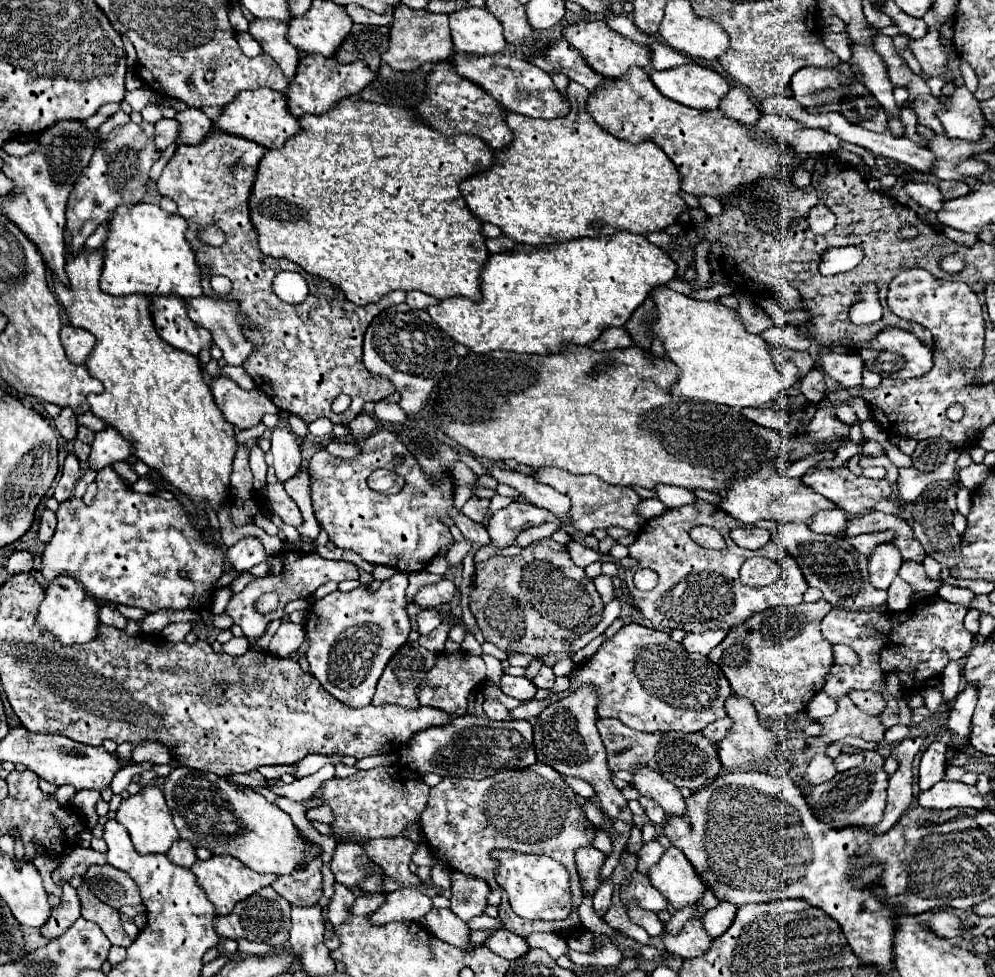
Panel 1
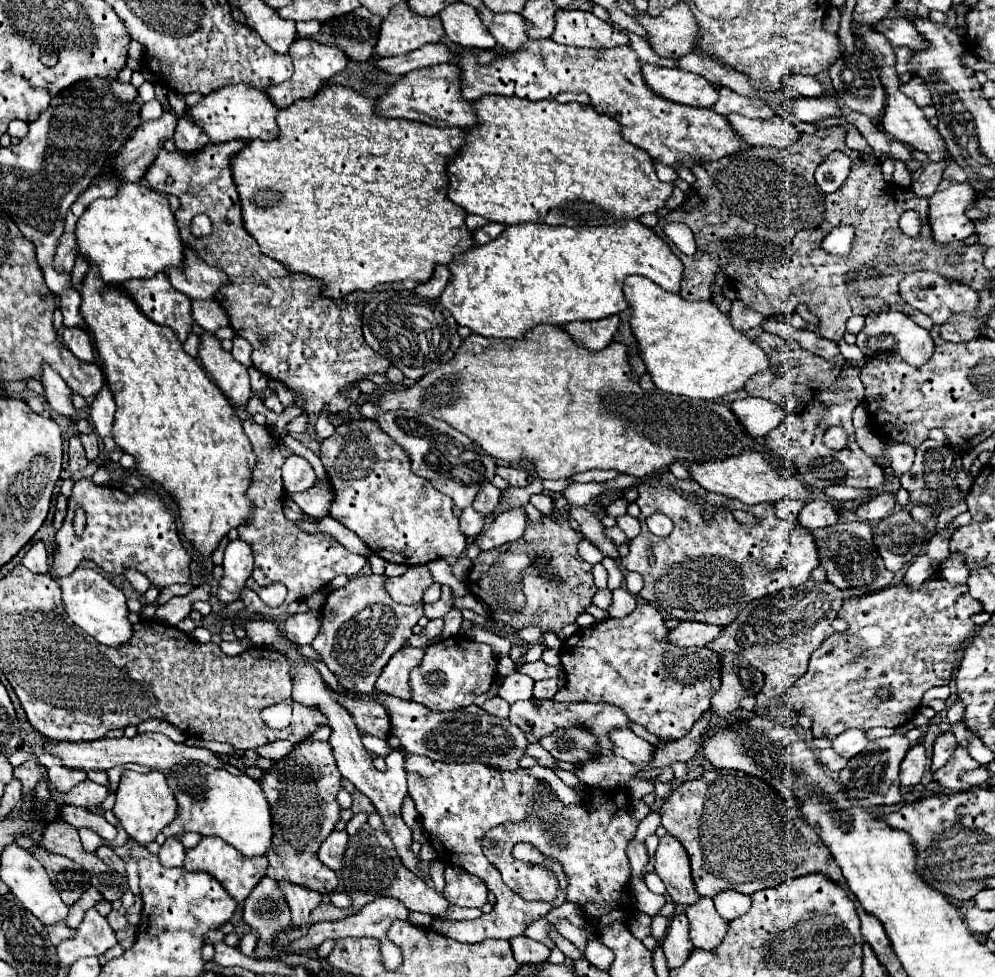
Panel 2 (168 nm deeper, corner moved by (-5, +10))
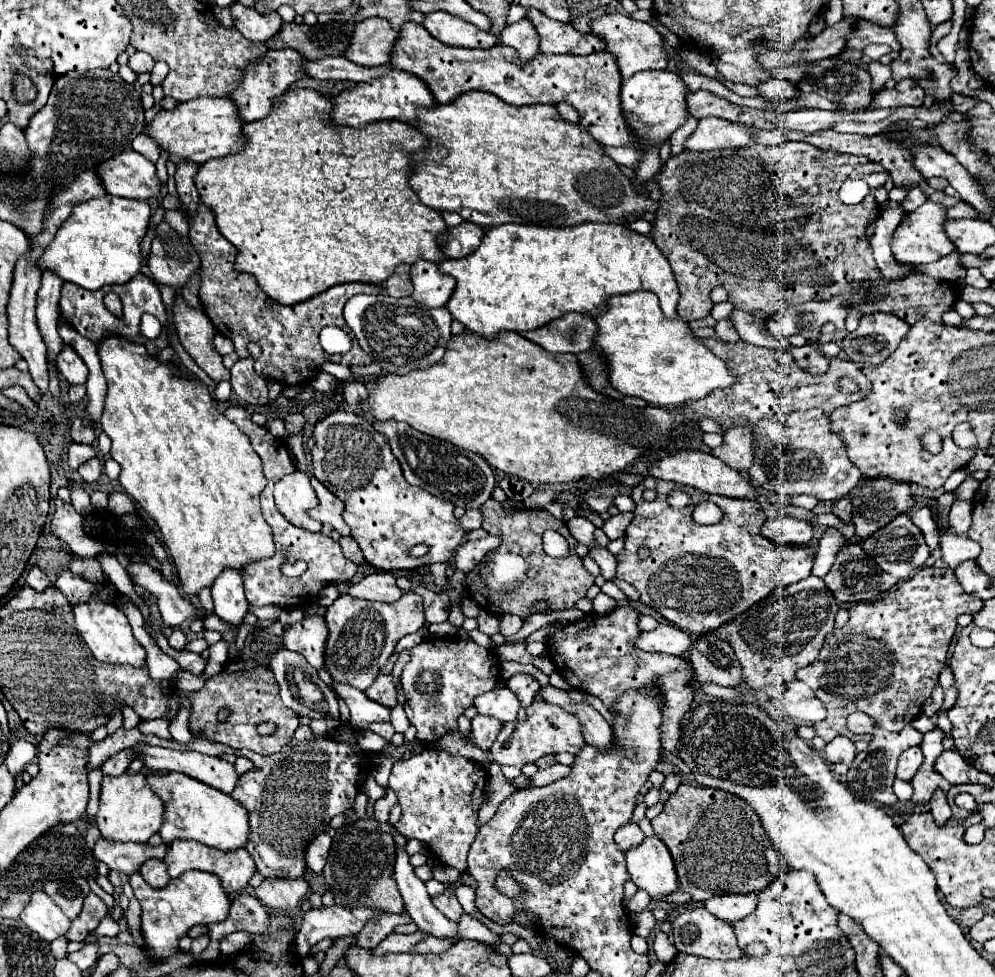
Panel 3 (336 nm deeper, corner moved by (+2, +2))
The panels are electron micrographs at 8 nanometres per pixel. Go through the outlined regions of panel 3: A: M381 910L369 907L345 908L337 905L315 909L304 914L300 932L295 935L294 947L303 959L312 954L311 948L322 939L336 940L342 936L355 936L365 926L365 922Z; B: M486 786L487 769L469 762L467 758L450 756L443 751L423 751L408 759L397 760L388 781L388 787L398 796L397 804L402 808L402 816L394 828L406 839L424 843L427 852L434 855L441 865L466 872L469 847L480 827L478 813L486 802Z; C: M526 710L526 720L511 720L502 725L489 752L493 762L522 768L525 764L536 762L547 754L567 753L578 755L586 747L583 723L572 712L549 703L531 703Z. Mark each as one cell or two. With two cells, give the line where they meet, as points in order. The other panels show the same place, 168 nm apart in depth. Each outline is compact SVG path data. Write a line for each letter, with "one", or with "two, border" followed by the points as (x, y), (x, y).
A: one
B: one
C: one

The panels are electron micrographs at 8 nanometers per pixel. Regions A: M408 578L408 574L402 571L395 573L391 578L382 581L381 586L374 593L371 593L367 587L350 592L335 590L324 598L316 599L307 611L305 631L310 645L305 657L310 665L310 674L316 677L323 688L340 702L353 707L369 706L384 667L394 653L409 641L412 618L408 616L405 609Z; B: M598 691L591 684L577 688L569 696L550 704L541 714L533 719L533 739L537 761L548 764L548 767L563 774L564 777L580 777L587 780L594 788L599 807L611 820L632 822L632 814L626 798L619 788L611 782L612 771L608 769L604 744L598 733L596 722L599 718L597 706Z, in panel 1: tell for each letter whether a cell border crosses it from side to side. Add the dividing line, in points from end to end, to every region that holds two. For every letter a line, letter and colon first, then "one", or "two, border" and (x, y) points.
A: one
B: one

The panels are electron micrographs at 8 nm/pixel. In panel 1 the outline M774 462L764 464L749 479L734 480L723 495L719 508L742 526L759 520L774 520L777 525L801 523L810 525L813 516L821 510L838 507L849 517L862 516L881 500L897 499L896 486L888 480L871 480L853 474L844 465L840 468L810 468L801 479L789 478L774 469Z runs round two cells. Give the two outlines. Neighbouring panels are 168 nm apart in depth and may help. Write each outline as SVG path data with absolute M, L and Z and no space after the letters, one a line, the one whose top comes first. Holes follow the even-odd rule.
M774 462L764 464L749 479L734 480L723 495L719 508L742 526L753 525L759 520L774 520L777 525L801 523L810 525L813 516L821 510L835 508L835 504L803 484L802 479L789 478L774 469Z
M844 465L840 468L825 467L817 469L816 467L812 467L801 479L803 484L806 484L814 492L830 500L830 502L835 504L835 507L846 512L850 518L866 514L866 512L872 510L873 506L881 500L897 499L896 486L892 485L888 480L871 480L864 475L857 476Z

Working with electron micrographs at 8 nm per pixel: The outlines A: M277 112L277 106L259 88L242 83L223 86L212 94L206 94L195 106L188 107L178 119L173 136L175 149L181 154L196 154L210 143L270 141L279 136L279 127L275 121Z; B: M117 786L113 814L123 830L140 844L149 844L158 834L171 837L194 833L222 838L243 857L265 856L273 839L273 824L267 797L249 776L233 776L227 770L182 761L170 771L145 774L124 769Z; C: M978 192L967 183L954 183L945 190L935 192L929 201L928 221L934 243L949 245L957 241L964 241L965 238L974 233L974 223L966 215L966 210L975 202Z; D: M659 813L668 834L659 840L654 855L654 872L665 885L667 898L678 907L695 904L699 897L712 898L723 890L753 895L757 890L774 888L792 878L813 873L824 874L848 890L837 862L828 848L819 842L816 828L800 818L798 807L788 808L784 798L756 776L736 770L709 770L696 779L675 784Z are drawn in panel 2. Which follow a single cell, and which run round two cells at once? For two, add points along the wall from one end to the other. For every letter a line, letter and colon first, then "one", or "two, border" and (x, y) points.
A: two, border (186, 112), (186, 115), (202, 130), (210, 142)
B: two, border (166, 772), (166, 784), (176, 800), (177, 808), (173, 819), (162, 831)
C: one
D: two, border (668, 833), (680, 843), (687, 854), (694, 890), (700, 896)

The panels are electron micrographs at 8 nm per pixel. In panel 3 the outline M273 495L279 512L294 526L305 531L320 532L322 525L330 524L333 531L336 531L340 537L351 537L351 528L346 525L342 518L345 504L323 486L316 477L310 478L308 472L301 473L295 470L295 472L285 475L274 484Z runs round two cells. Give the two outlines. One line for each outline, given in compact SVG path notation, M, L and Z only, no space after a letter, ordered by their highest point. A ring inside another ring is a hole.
M298 470L285 475L273 487L275 504L281 514L291 524L305 531L320 532L321 522L309 518L307 511L315 508L318 498L311 485L308 472L301 473Z
M316 477L310 479L311 485L314 487L314 493L318 498L318 504L315 508L307 511L309 518L321 522L322 525L330 524L333 531L336 531L340 537L351 537L351 528L346 525L342 518L345 504L335 494L332 494L328 488L323 486Z

